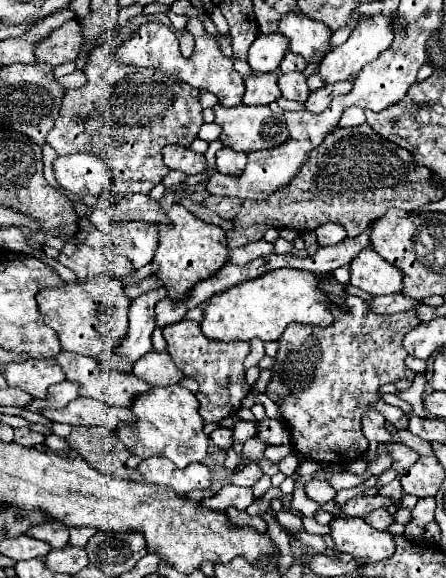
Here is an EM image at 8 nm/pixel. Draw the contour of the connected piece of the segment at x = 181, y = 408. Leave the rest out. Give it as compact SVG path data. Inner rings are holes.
M181 385L153 387L149 395L141 395L141 399L137 399L137 403L133 403L131 407L131 411L139 419L131 425L121 425L115 435L131 451L131 455L137 455L141 459L163 455L171 459L179 469L183 469L207 455L209 437L203 433L203 419L199 417L197 407L199 403L195 395Z

